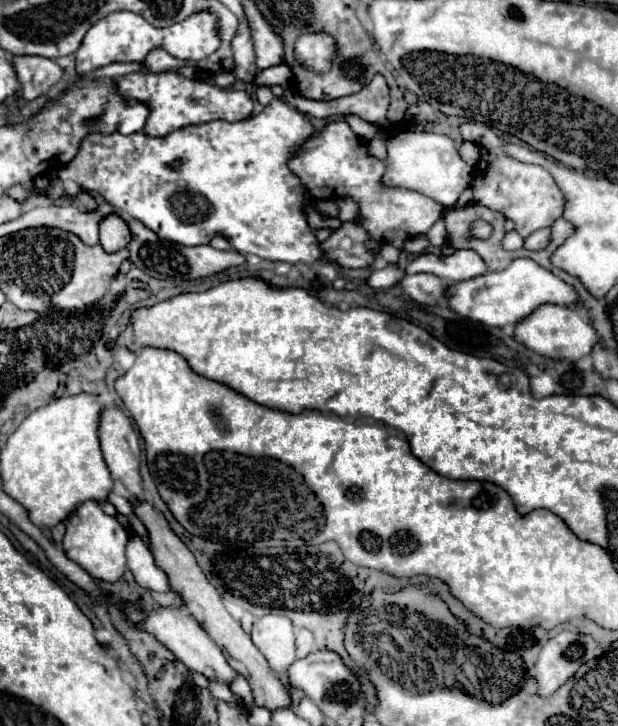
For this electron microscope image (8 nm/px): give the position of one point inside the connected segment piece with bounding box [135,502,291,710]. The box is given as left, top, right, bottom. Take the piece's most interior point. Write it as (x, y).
(201, 600)

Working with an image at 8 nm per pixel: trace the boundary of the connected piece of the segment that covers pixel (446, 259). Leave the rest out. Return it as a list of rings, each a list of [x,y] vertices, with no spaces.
[[[459,250],[451,256],[435,256],[435,254],[421,254],[407,266],[409,274],[429,272],[447,282],[463,282],[487,272],[485,262],[473,250]]]

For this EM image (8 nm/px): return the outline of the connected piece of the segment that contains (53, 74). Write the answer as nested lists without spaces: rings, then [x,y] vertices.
[[[17,56],[13,64],[25,100],[35,100],[37,96],[43,96],[63,78],[63,68],[57,66],[55,60],[43,56]]]

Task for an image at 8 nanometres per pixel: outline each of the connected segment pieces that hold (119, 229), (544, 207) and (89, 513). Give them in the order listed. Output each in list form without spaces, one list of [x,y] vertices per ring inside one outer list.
[[[117,214],[107,216],[99,224],[99,232],[101,232],[101,246],[109,254],[127,248],[129,240],[131,240],[131,232],[129,232],[127,222],[121,216],[117,216]]]
[[[465,122],[461,126],[461,134],[465,140],[475,142],[481,150],[481,160],[473,172],[475,178],[471,186],[475,202],[505,214],[509,220],[515,222],[515,228],[523,238],[527,238],[539,228],[551,226],[563,214],[563,194],[545,168],[507,158],[503,154],[502,141],[487,124]]]
[[[87,500],[67,518],[65,526],[67,526],[67,532],[63,538],[63,552],[67,554],[69,560],[77,562],[93,578],[103,580],[103,582],[117,582],[123,576],[123,572],[127,568],[125,546],[127,546],[129,536],[117,518],[107,516],[99,508],[97,502]]]

